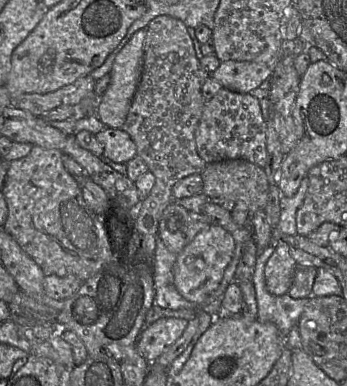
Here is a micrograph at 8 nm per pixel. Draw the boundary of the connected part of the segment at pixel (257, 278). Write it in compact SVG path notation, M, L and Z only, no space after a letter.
M268 245L257 255L251 282L256 292L257 320L274 323L282 336L286 337L293 327L297 327L307 298L293 299L287 293L283 295L269 293L265 284L264 269L274 250L274 246Z

